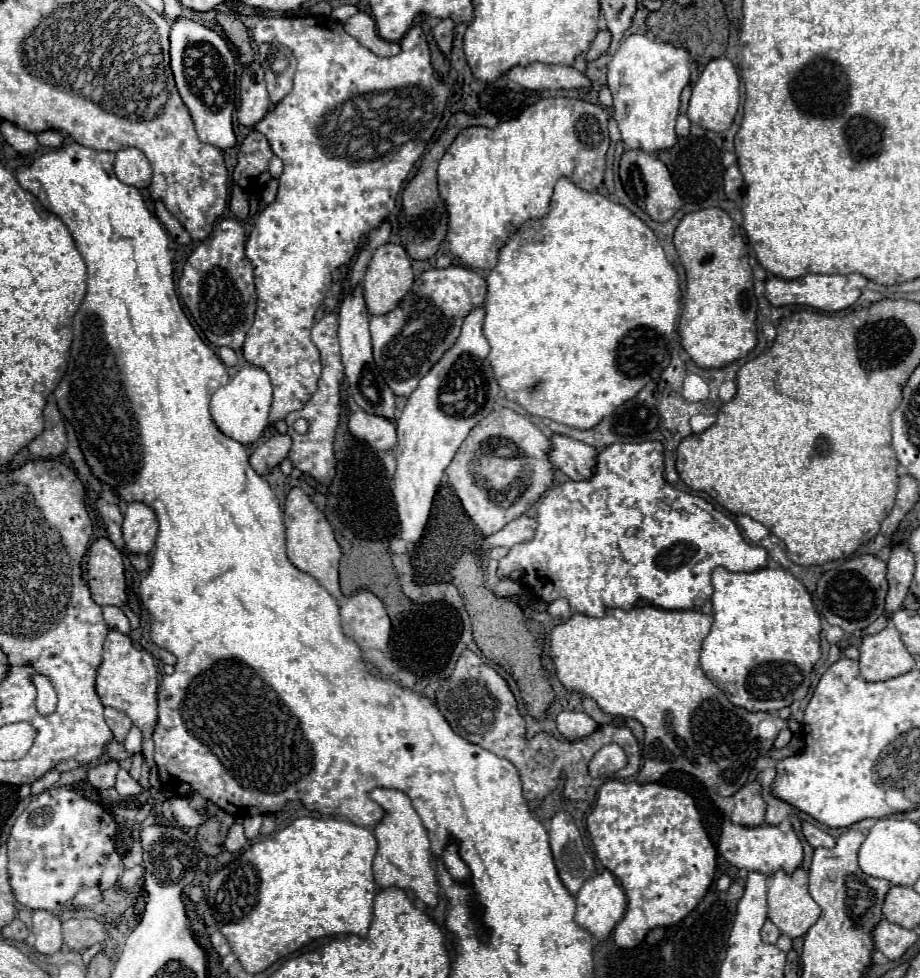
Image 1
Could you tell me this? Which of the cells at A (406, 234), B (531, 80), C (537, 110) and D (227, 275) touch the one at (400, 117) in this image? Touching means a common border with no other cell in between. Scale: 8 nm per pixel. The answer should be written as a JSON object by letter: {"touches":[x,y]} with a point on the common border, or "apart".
{"A":{"touches":[423,154]},"B":"apart","C":"apart","D":{"touches":[256,299]}}

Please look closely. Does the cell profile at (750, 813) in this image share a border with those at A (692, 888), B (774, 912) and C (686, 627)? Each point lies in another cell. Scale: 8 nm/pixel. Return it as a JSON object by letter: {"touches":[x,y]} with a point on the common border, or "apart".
{"A":"apart","B":"apart","C":{"touches":[742,785]}}

